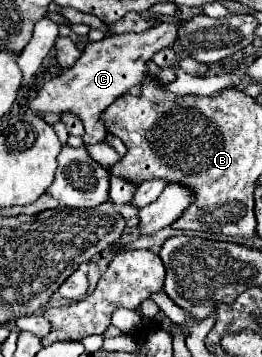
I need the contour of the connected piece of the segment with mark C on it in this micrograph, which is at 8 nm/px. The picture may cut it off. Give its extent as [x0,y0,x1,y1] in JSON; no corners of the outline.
[30,21,182,145]

